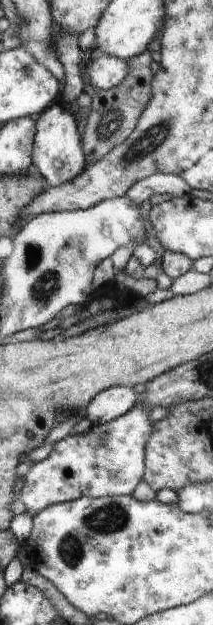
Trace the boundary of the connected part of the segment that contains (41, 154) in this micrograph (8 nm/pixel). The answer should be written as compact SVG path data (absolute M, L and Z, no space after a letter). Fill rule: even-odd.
M53 105L44 111L44 115L36 120L35 141L35 150L32 152L34 166L49 186L59 187L63 183L73 183L83 173L85 159L81 153L81 137L77 131L75 117L69 111L59 105Z

